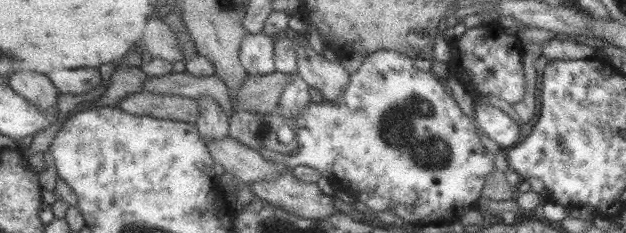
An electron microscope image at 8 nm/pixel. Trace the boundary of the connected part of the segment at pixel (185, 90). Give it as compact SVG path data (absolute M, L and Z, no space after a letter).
M171 72L160 76L150 76L140 87L143 92L156 93L157 95L180 95L196 99L198 95L205 94L221 99L225 95L227 99L228 91L225 85L213 73L207 76L195 77L185 72Z

